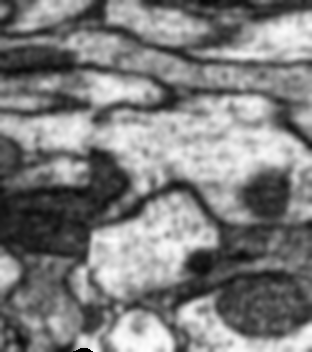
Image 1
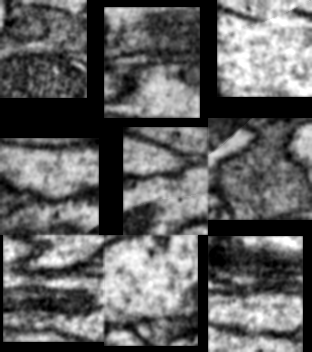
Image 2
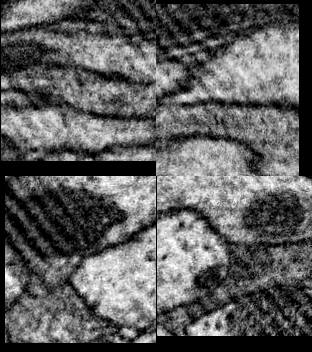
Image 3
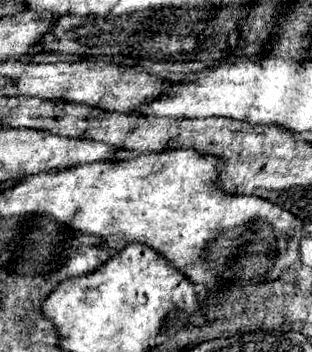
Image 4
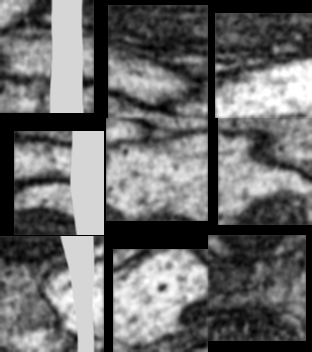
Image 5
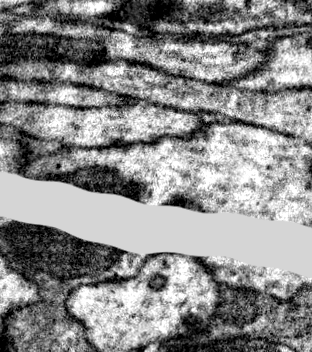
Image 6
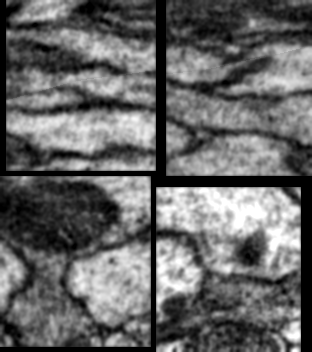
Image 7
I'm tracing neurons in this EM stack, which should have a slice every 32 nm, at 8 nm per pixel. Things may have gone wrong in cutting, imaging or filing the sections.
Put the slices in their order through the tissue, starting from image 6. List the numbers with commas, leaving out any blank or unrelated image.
6, 2, 7, 1, 3, 5, 4

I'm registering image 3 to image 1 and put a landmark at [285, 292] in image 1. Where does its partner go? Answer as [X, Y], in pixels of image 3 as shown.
[292, 303]

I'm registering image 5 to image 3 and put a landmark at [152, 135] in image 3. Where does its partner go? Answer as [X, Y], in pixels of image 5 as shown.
[153, 141]

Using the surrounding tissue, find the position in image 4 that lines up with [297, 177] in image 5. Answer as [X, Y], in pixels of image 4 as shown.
[264, 204]

